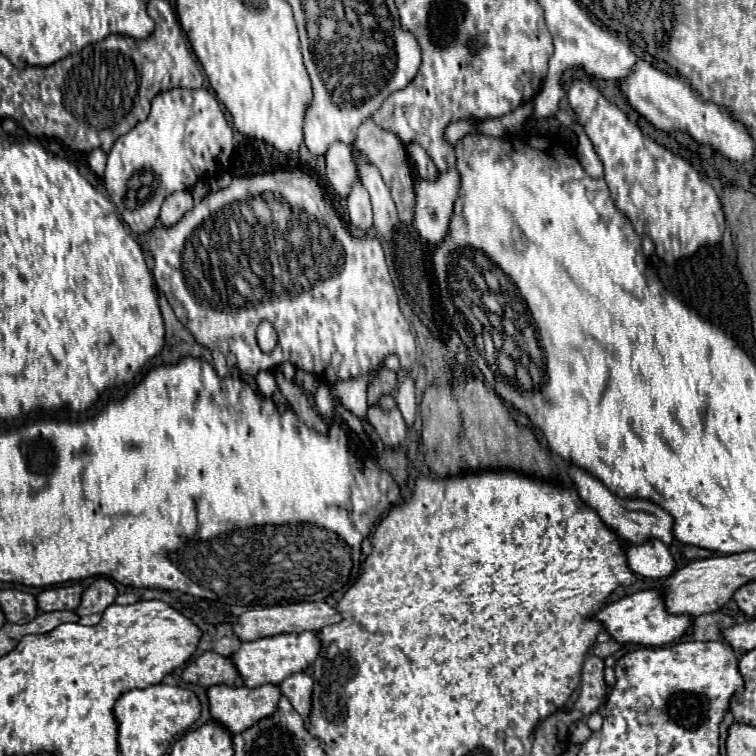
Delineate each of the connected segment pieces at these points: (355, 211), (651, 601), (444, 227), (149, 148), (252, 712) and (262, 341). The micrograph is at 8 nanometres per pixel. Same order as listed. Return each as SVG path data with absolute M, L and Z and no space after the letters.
M360 182L354 184L350 196L348 196L348 214L350 214L350 222L364 230L370 232L372 230L372 208L370 208L370 196L366 192L366 188L362 188Z
M642 590L622 600L616 600L604 606L598 614L594 614L594 618L604 626L604 630L610 634L612 640L632 642L632 644L642 644L642 646L670 644L678 640L690 626L690 616L672 616L666 612L662 592L658 590Z
M450 168L448 174L440 174L438 180L418 180L418 176L416 176L414 188L416 188L416 208L414 208L414 222L412 222L412 226L430 244L442 242L446 238L446 232L448 232L448 224L450 224L454 200L456 200L458 192L460 192L458 170Z
M206 88L160 92L152 100L148 118L114 142L106 164L106 190L130 230L142 234L156 224L166 196L176 190L190 190L196 178L222 164L222 154L226 166L232 150L234 132L212 92Z
M220 684L208 688L206 696L212 720L230 734L238 734L276 710L280 690L272 684L260 688L228 688Z
M262 321L256 332L257 342L263 352L271 352L277 344L277 333L271 323Z

